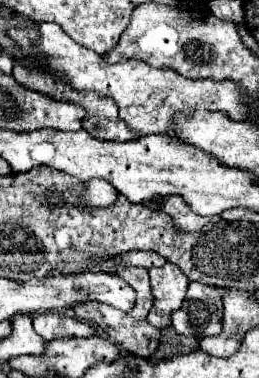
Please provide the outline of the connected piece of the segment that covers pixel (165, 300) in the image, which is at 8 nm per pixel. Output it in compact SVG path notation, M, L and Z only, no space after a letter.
M167 262L161 268L149 270L149 276L155 306L149 310L147 320L157 328L165 328L171 324L171 310L177 310L181 306L189 280L179 270L179 266L171 266L171 262Z

